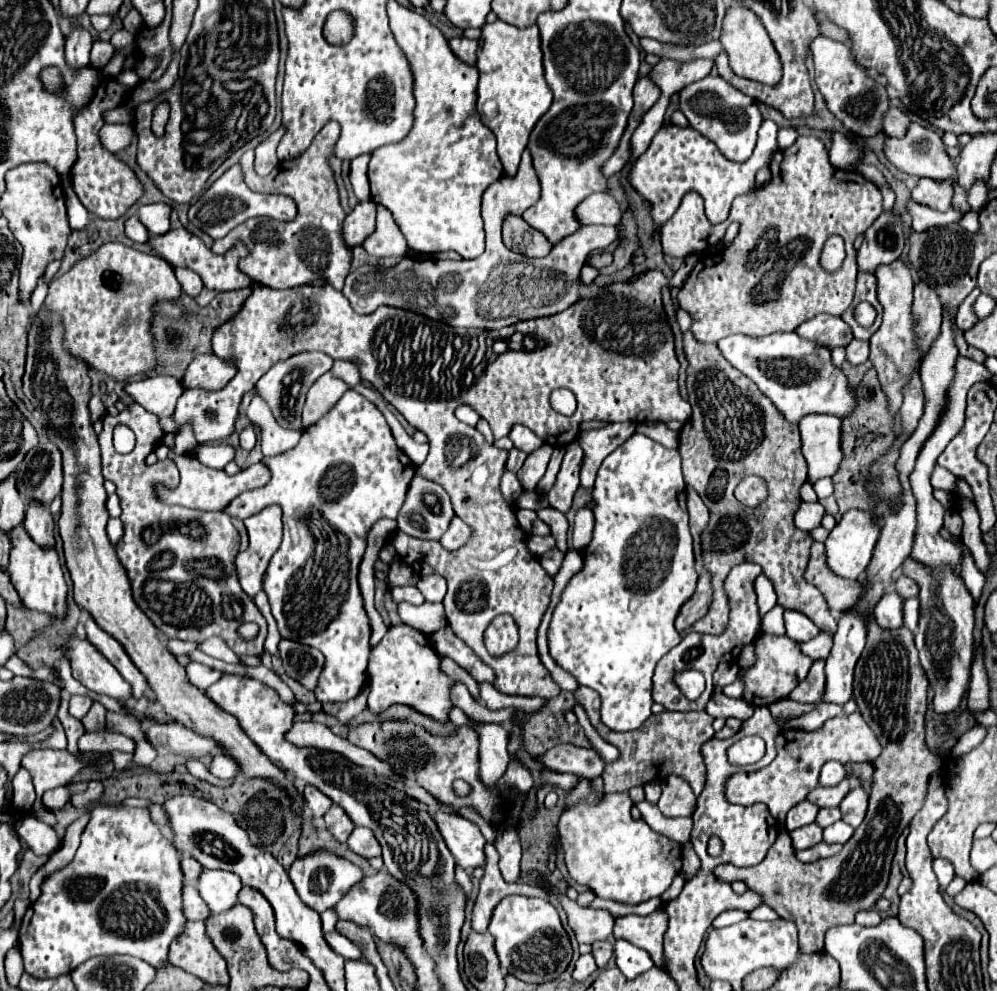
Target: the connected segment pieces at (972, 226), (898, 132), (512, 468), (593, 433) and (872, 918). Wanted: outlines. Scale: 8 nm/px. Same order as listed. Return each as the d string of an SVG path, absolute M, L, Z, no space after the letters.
M971 211L967 214L964 214L959 220L959 224L964 230L967 230L969 233L977 233L980 229L978 213Z
M891 106L891 108L889 108L889 114L885 114L883 128L885 128L885 134L887 134L887 136L903 138L905 132L907 132L907 128L909 128L909 124L911 124L909 116L907 116L901 108Z
M513 448L513 450L509 452L507 470L509 470L509 472L519 472L521 466L525 464L525 460L527 460L527 454L525 454L523 450L519 450L519 448Z
M617 422L599 430L583 430L579 434L579 444L585 450L585 458L581 468L581 486L593 488L595 476L603 460L617 450L631 434L635 432L633 422Z
M861 910L859 914L857 914L857 920L855 920L857 924L865 924L865 926L875 926L877 922L881 922L881 916L877 914L877 910Z

